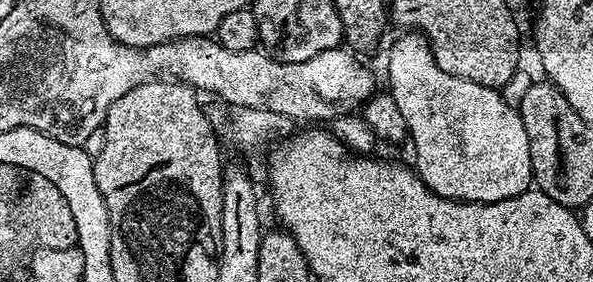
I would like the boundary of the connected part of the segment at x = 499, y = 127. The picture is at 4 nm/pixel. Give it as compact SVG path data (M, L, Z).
M405 31L394 41L387 57L387 81L390 85L387 91L404 116L408 138L413 143L416 173L435 194L454 201L483 202L488 205L516 197L532 186L529 139L518 110L504 99L500 90L441 71L431 45L422 33Z

